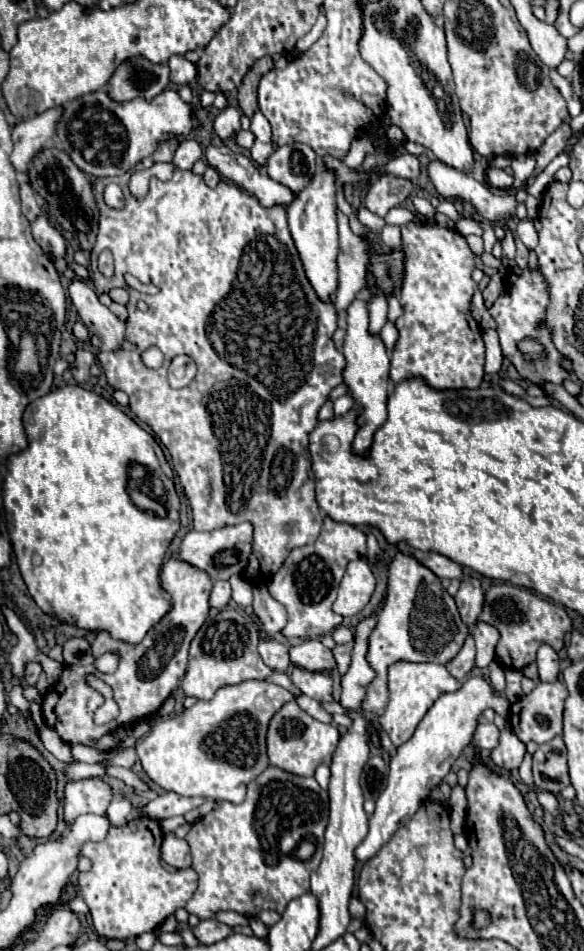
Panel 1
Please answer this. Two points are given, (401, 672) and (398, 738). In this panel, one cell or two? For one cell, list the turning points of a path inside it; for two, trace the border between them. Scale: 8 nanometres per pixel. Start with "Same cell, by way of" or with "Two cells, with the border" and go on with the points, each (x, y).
Same cell, by way of (396, 707)

